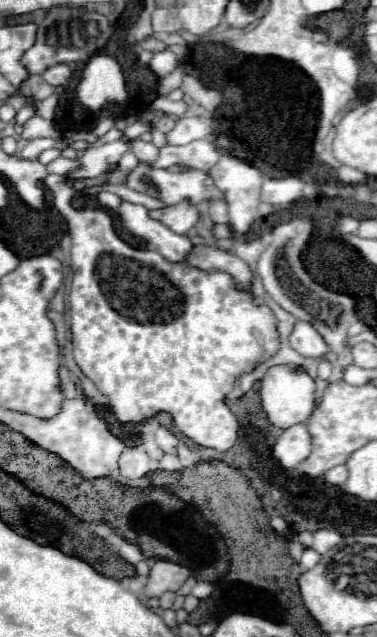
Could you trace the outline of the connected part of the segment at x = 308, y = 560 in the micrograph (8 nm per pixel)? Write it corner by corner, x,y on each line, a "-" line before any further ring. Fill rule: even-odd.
305,549
299,565
301,565
301,569
303,569
303,571
309,571
309,569
313,569
319,561
321,561
321,555
319,555
317,551
313,551
313,549

